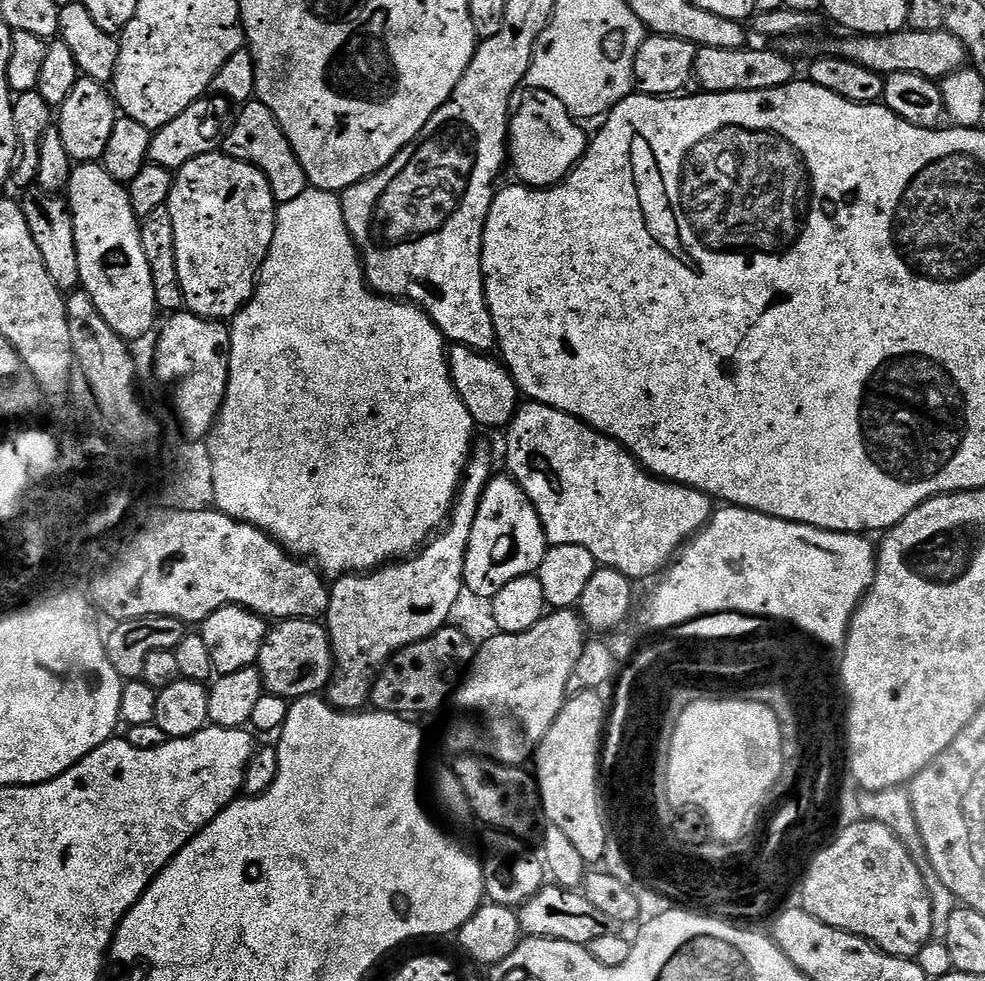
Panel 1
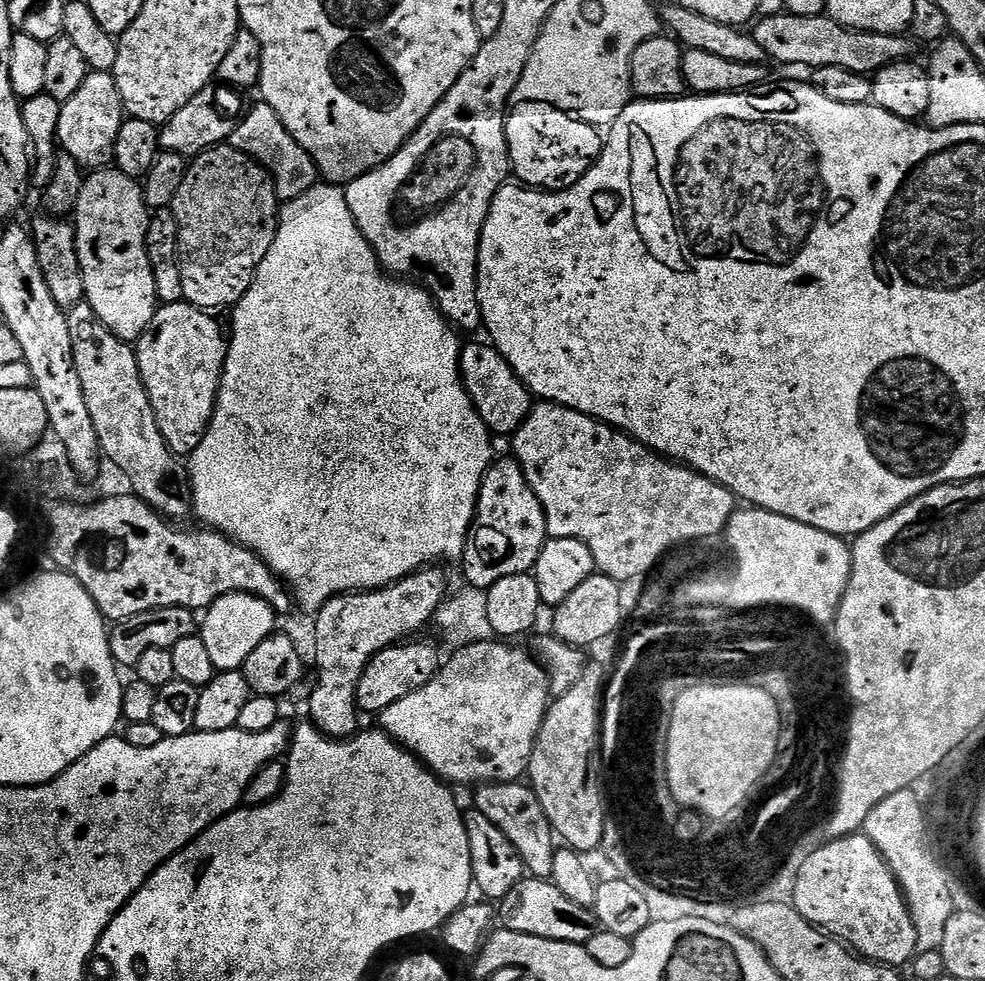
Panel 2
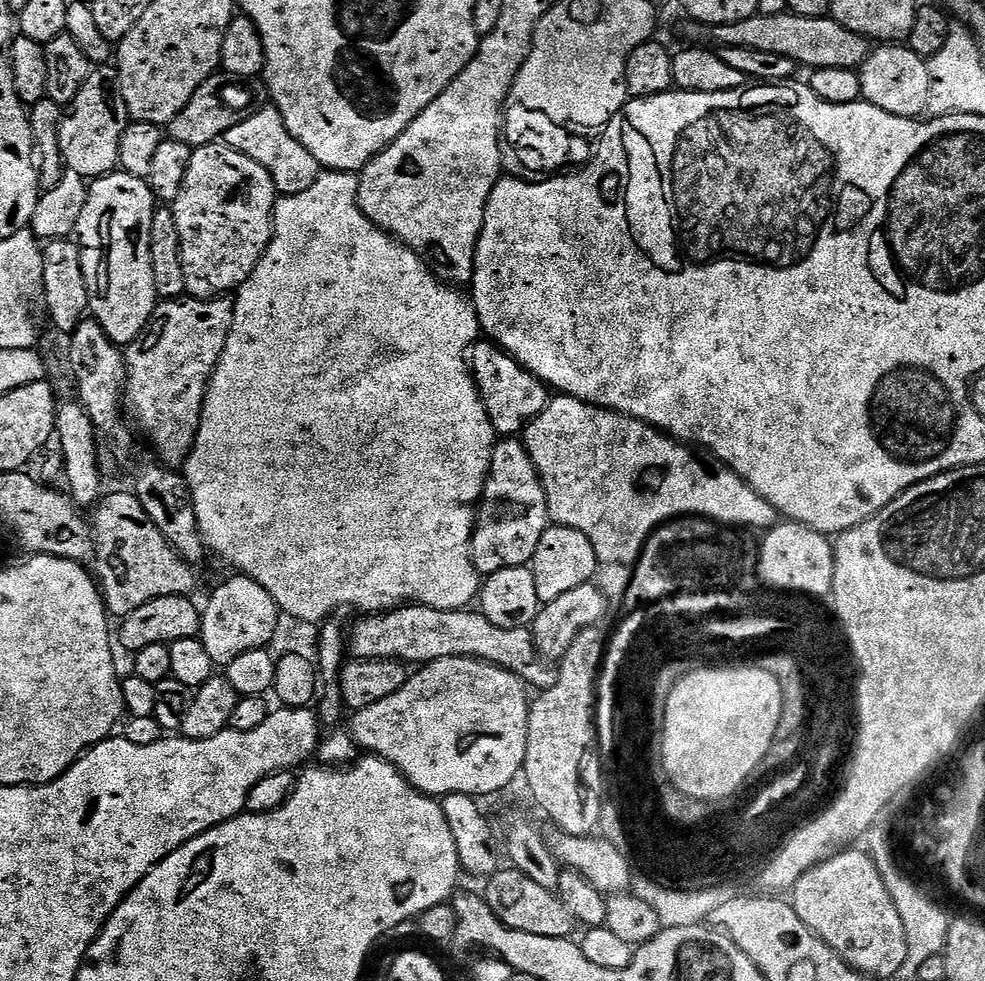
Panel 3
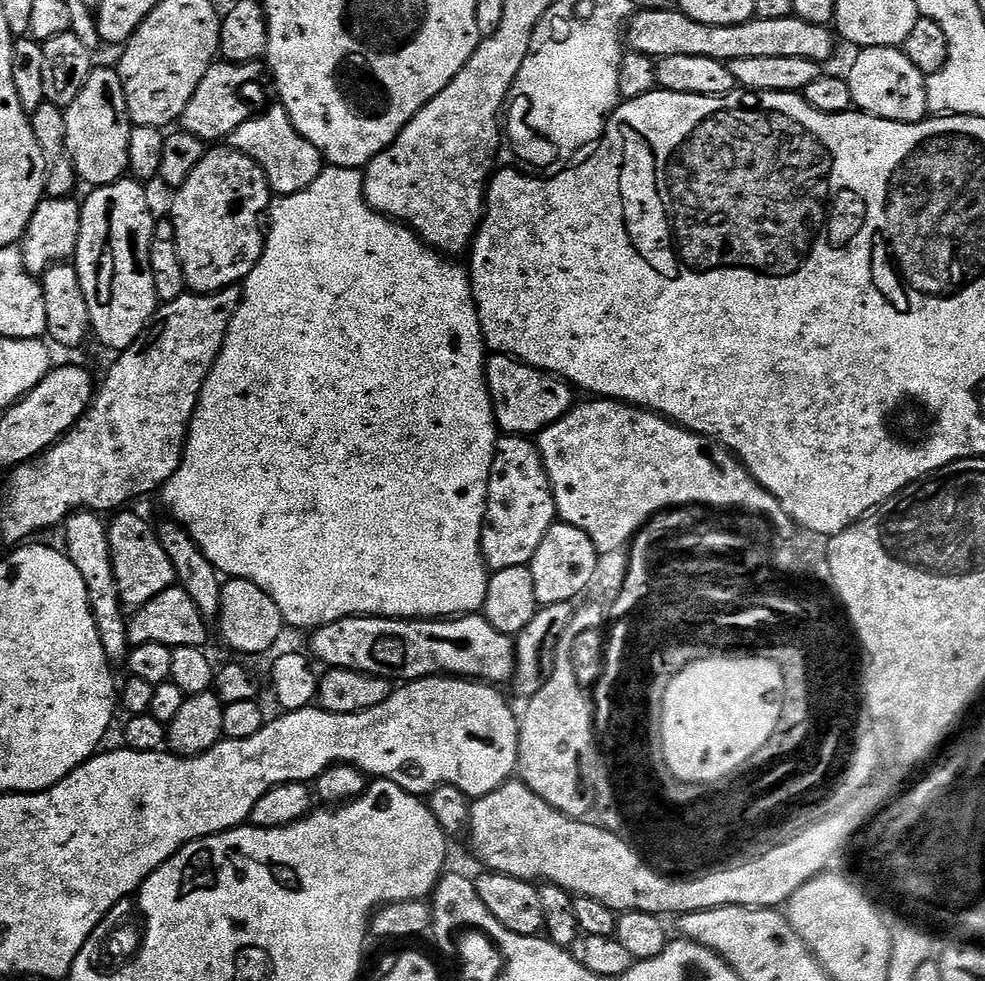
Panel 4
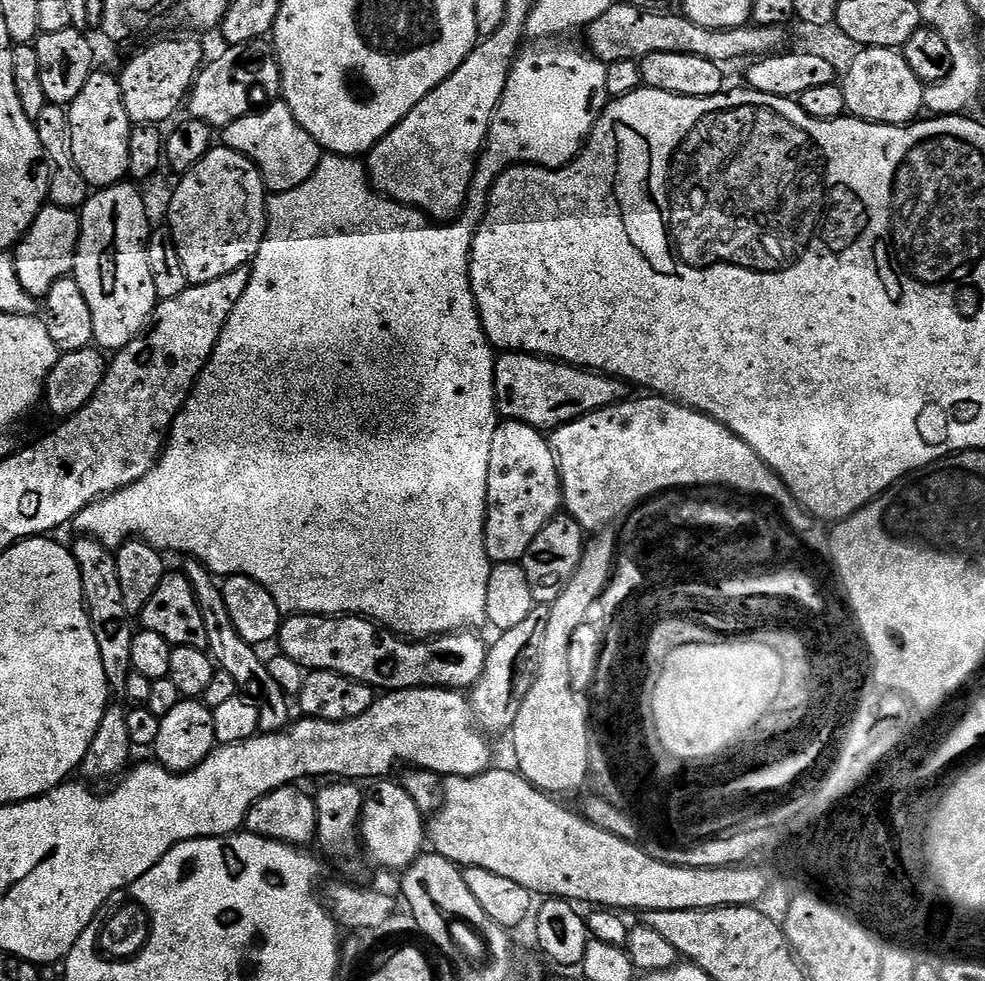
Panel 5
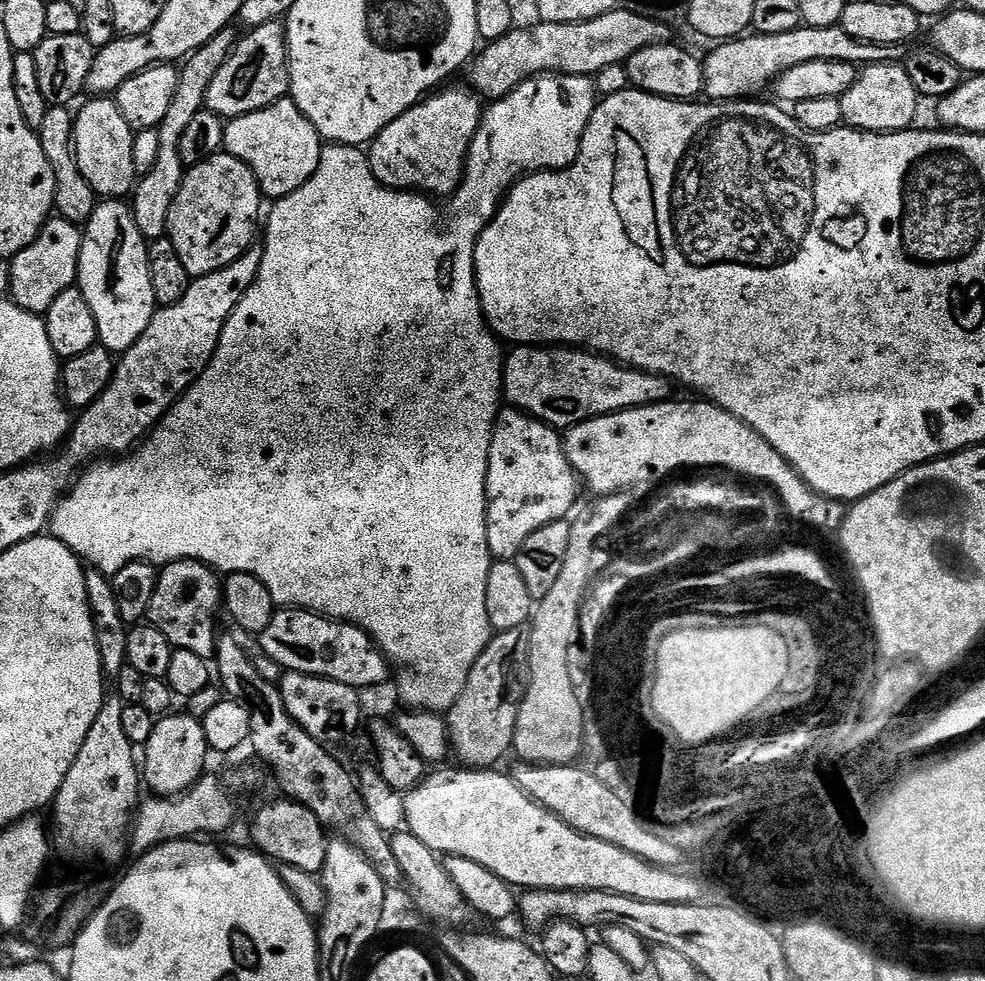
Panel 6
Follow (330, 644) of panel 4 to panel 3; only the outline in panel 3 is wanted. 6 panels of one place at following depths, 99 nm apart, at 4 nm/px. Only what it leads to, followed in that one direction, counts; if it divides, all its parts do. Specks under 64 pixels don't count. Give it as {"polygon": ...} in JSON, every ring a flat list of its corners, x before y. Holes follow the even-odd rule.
{"polygon":[[409,604,385,611,383,614,372,614,360,620,362,621,353,626,352,632,350,628,350,652,358,660,399,660,408,666,423,666,438,658,484,660,502,670,510,670,510,674,524,681,529,689,540,692,550,690,550,686,554,686,558,679,557,669,537,650,531,628,502,630,502,626,494,626,494,622,490,622,476,610,447,612,428,608,425,604]]}

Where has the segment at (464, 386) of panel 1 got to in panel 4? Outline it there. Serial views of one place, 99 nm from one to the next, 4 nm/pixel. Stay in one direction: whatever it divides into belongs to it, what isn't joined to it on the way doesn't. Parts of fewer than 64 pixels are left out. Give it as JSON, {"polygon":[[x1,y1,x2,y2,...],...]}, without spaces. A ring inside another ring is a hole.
{"polygon":[[492,354,484,365,484,381,492,399,496,426,501,433,531,437,558,422,574,406,573,385,551,372,541,372,520,360,503,354],[533,432,533,434,531,433]]}

